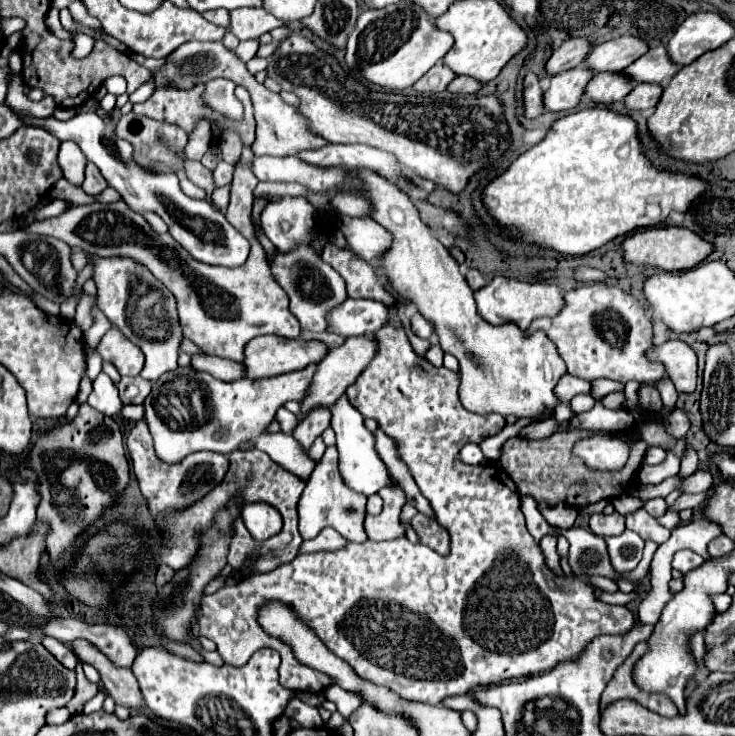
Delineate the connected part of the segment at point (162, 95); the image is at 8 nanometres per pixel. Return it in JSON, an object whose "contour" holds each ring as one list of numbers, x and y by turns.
{"contour":[[200,86,192,90,156,90,146,102,134,104,136,114,144,114,158,122,168,122,190,132,194,122,202,116,214,120,220,114,204,104,200,104]]}

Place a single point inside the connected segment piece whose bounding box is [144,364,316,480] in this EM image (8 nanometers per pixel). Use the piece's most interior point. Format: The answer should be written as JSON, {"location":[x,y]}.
{"location":[187,411]}

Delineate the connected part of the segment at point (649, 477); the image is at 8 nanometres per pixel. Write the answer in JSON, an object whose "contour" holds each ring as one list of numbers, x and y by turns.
{"contour":[[668,452,666,462,658,464,658,466,642,464,634,478,636,478,636,482,642,482,642,484,660,484,662,480,666,480,670,476,676,476,678,470,680,470,680,460,674,458,674,454]]}

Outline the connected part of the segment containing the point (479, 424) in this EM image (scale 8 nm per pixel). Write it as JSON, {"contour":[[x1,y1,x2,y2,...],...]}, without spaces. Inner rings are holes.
{"contour":[[388,306,388,322,384,328,380,328,372,338,376,340,378,344,378,350,374,354,374,358,370,360,370,364,364,368,364,372,358,376,358,380,346,390,348,394,348,400,350,404,354,404,354,408,364,416,364,418,372,418,378,422,378,428,390,436,396,446,398,446,398,458,402,458,402,462,408,466,412,478,416,480,420,492,428,498,430,505,432,506,436,519,441,526,446,528,450,532,450,554,448,556,440,556,440,554,434,554,434,550,426,548,426,546,414,546,412,542,408,542,406,536,400,536,400,538,394,538,394,540,388,540,388,542,362,542,362,544,354,544,350,542,346,546,346,550,338,550,334,554,308,554,308,556,296,556,292,562,288,564,282,564,278,566,276,570,272,572,266,572,266,574,256,574,254,578,250,578,250,582,240,582,236,586,224,586,220,588,218,592,214,594,208,594,202,598,202,616,200,616,200,622,198,622,198,628,200,628,200,636,206,636,210,638,212,642,216,642,218,646,218,654,222,656,222,660,230,666,244,666,250,656,258,650,258,648,272,648,280,654,282,662,280,662,280,668,278,668,278,682,290,690,290,692,302,692,302,690,310,690,310,692,320,692,324,690,326,686,330,686,330,678,326,678,324,674,318,674,318,670,310,670,308,666,302,666,292,650,284,644,284,642,278,642,274,638,268,638,264,634,262,628,258,628,258,606,266,600,284,600,288,602,300,616,302,620,306,620,314,630,316,634,320,636,320,640,342,660,350,662,350,666,354,666,356,674,366,678,366,680,372,680,372,682,378,682,382,686,390,686,394,692,402,694,402,698,412,698,412,700,420,700,420,702,426,702,426,704,440,704,442,698,446,696,456,696,456,694,468,694,472,688,476,686,488,686,488,684,498,684,498,682,504,682,504,680,512,680,512,678,524,678,524,676,534,676,534,674,540,674,540,672,548,672,552,670,556,664,560,662,568,662,568,660,574,660,578,658,586,646,596,638,596,636,602,636,602,634,626,634,632,630,634,626,634,616,632,612,626,608,626,606,610,606,610,604,604,604,600,602,596,596,594,596,594,588,584,582,584,580,574,580,574,578,566,578,566,588,562,584,556,582,554,574,552,574,552,586,548,584,548,568,544,564,544,556,542,556,542,550,540,546,532,540,532,536,528,534,526,530,526,522,524,522,524,514,520,510,520,494,518,494,518,488,514,486,512,478,502,470,502,468,496,468,496,466,468,466,464,464,458,454,460,454,460,448,468,442,482,442,484,438,492,436,492,434,498,434,502,428,504,428,504,418,500,414,486,414,486,416,480,416,480,414,472,414,468,412,460,400,458,400,458,384,460,384,460,376,454,374,452,370,446,370,444,366,442,368,436,368,432,366,426,358,418,356,412,346,410,346,410,340,406,336,406,330,404,330,404,324,398,316,398,310,396,306]]}

